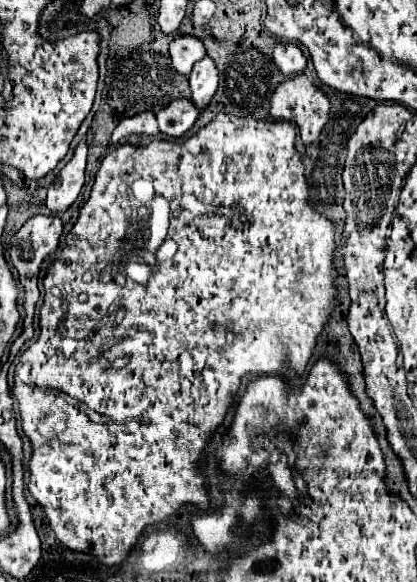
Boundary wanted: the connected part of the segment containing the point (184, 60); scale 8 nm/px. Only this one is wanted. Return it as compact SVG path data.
M193 35L175 37L169 43L169 51L171 51L173 67L183 75L189 75L193 69L193 63L199 61L201 57L205 57L205 47L203 47L201 39L193 37Z

